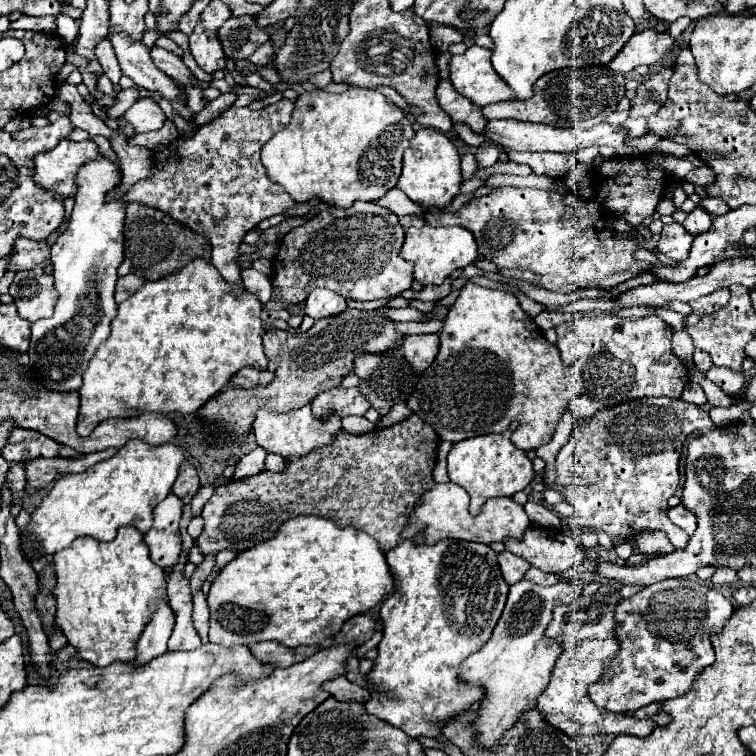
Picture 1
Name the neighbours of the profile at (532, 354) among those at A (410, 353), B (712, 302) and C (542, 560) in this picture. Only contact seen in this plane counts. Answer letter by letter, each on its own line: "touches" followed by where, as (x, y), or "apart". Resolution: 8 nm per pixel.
A: touches (435, 356)
B: apart
C: apart

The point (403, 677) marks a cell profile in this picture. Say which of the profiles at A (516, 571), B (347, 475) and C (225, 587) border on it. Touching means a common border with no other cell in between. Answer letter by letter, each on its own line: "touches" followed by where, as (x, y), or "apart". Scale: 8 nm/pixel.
A: touches (500, 571)
B: touches (393, 547)
C: touches (387, 562)

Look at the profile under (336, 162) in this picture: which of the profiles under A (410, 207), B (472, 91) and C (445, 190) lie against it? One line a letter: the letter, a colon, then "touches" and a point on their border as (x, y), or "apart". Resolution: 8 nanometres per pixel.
A: touches (384, 195)
B: apart
C: touches (402, 159)

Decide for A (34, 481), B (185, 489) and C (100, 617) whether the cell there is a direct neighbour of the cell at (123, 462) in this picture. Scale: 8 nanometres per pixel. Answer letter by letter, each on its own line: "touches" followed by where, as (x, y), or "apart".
A: touches (88, 467)
B: touches (177, 477)
C: touches (98, 539)

